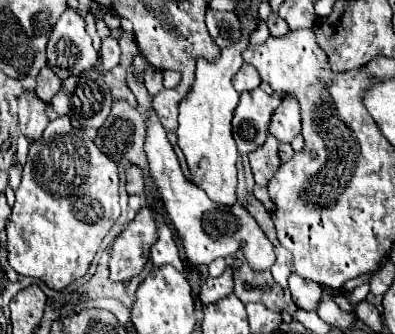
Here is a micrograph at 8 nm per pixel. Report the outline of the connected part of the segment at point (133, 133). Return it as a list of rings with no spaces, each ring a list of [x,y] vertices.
[[[114,101],[108,121],[98,129],[96,147],[112,161],[128,161],[140,169],[148,167],[144,153],[144,121],[138,109],[124,101]]]

